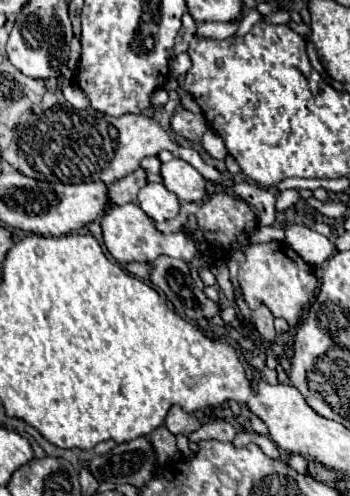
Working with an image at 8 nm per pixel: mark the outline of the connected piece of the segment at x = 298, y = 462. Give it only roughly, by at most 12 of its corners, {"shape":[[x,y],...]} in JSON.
{"shape":[[290,454],[288,464],[296,472],[308,476],[308,460]]}

